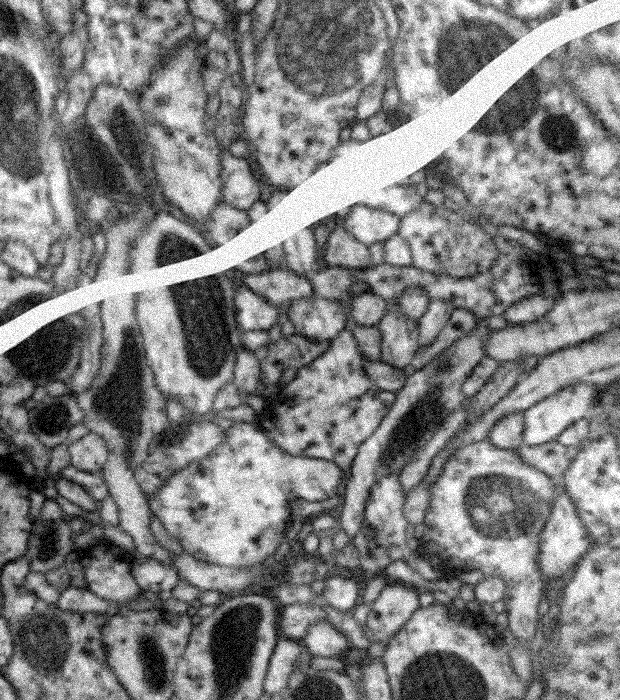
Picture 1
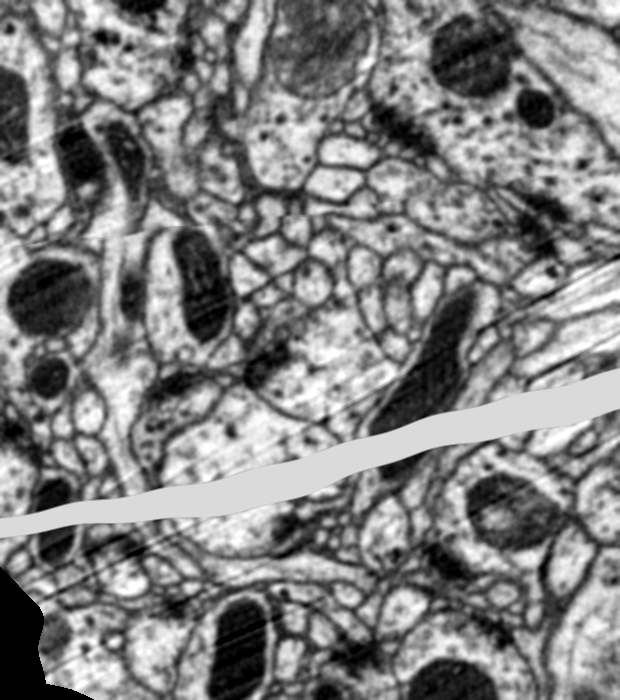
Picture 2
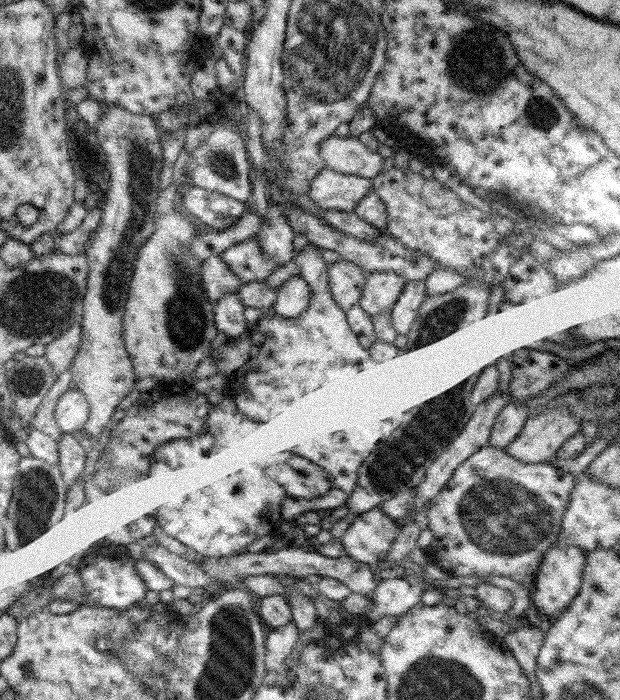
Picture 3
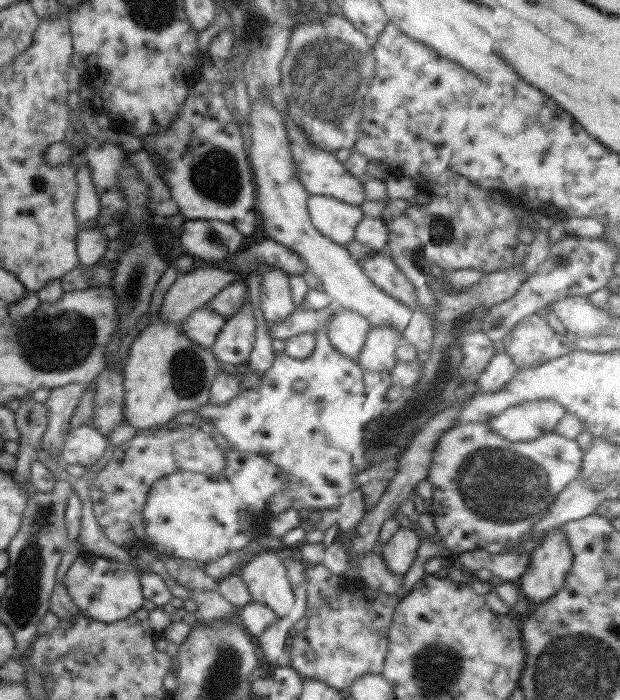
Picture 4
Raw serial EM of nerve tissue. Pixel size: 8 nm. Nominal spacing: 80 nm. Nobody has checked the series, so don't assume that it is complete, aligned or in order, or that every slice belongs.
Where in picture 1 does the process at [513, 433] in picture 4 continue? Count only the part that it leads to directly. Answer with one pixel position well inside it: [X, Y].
[543, 422]

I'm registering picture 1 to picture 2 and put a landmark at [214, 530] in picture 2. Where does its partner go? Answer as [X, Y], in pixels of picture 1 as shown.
[209, 537]

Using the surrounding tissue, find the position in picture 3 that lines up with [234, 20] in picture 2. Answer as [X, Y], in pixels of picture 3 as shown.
[246, 23]

